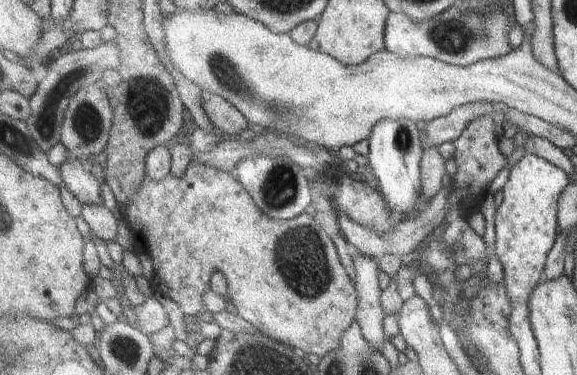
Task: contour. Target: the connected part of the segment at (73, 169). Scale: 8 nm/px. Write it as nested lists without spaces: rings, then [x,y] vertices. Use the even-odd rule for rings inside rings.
[[[71,157],[59,169],[67,189],[80,204],[104,205],[104,199],[100,193],[102,180],[96,179],[83,161]]]

